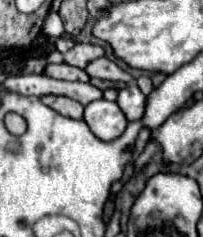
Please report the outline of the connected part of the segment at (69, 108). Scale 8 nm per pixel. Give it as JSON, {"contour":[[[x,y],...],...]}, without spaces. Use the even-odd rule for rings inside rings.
{"contour":[[[43,96],[41,102],[49,108],[53,108],[55,112],[63,114],[63,116],[69,116],[69,118],[75,118],[75,120],[83,120],[83,110],[85,106],[79,104],[77,100],[71,100],[67,96]]]}

